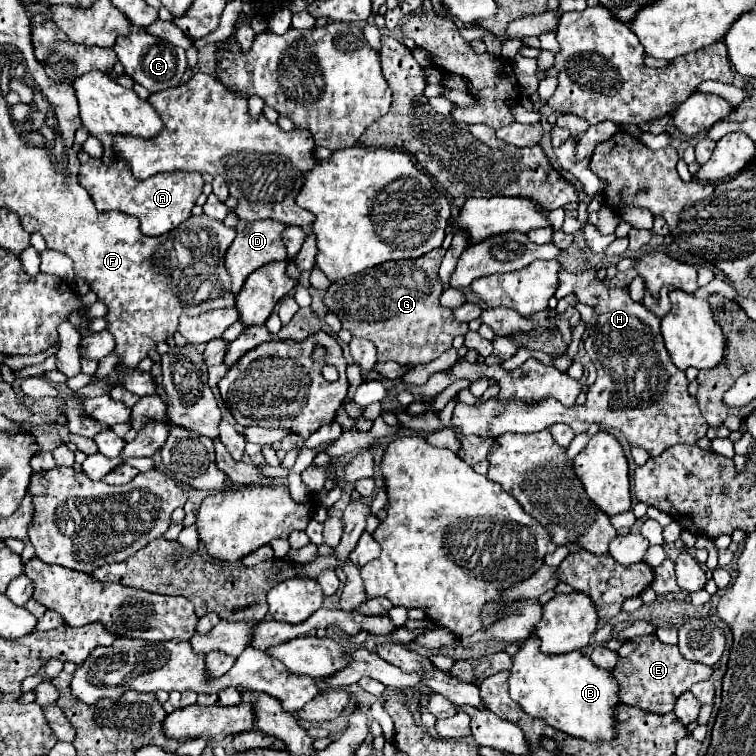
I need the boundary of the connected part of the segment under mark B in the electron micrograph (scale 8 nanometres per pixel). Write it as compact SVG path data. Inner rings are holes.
M529 637L513 657L509 695L525 713L543 719L553 729L589 743L611 741L617 735L615 707L619 705L619 683L607 669L593 665L589 655L571 651L565 655L541 653L539 641Z

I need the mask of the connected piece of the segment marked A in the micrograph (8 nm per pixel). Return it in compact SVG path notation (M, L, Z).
M89 159L85 165L81 165L79 171L79 183L89 191L99 211L123 211L127 215L133 215L141 221L143 235L163 235L177 225L181 225L189 215L191 209L201 195L203 189L203 177L199 173L175 173L175 177L149 177L149 179L135 179L131 173L131 167L127 161L117 159L111 165L103 165L101 159Z

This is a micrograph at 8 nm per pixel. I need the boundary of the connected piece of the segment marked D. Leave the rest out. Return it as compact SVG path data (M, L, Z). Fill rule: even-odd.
M241 219L237 223L237 237L235 237L231 249L227 249L227 257L225 257L225 265L227 265L227 271L231 273L235 293L241 291L247 275L253 273L255 269L259 269L271 261L287 259L287 249L283 245L283 237L281 237L281 233L287 227L289 225L285 225L281 221L273 221L273 219L263 219L263 221L243 221Z

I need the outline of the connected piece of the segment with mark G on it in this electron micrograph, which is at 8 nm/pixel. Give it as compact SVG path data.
M439 247L419 259L387 261L367 273L347 277L347 281L335 281L325 291L323 303L341 319L343 329L349 329L353 337L375 343L379 361L425 365L451 349L457 335L469 331L467 323L453 319L453 309L439 303L439 297L445 291L439 279L439 265L445 251L445 247Z

